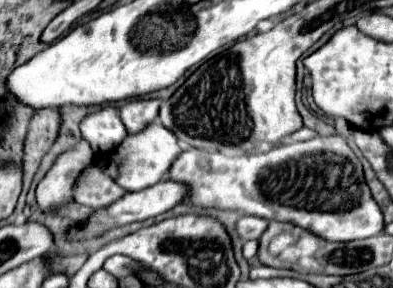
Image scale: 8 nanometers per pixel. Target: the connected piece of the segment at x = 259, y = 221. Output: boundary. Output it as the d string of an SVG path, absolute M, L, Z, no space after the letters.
M243 216L235 224L235 230L243 240L257 240L265 228L267 228L267 220L257 216Z

